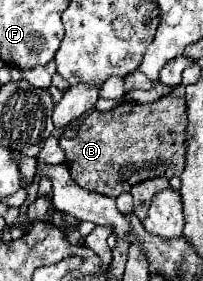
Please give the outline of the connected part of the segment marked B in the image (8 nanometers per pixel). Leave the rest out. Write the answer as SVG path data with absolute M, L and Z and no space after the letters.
M183 86L171 94L147 102L121 102L109 112L91 110L83 120L75 138L61 138L65 164L71 178L85 190L117 198L129 186L153 176L179 176L185 162L185 90Z

